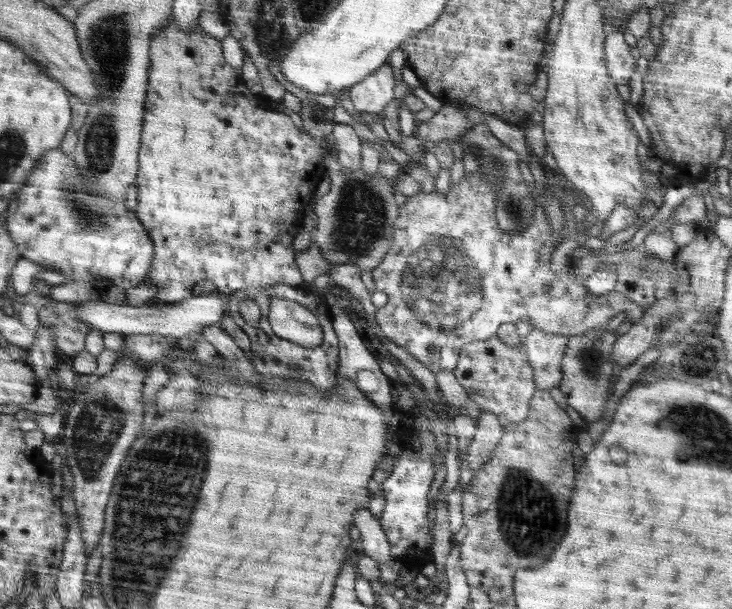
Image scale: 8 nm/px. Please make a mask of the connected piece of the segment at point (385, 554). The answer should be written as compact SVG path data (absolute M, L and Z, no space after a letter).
M360 510L356 528L362 534L364 554L370 556L377 564L389 564L391 544L388 542L380 522L368 510Z

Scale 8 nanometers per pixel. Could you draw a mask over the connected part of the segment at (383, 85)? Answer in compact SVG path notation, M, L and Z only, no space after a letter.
M390 64L377 68L373 75L349 88L357 112L381 113L394 99L395 78Z

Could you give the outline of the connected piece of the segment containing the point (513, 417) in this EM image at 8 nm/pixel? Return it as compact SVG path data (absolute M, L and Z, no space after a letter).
M497 335L486 340L476 340L461 348L462 356L453 370L456 380L465 388L481 411L498 416L500 425L506 430L513 424L524 422L529 417L529 404L536 394L536 383L532 363L523 347L510 348Z

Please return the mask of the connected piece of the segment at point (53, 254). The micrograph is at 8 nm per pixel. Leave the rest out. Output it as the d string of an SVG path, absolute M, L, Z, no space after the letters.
M61 148L46 151L38 160L36 170L30 174L30 184L21 188L18 196L7 198L6 229L17 244L22 258L36 264L61 272L67 281L88 281L98 290L103 287L136 288L147 279L156 246L150 240L149 232L138 218L126 208L125 201L114 202L105 199L95 191L93 184L87 181L78 170L73 156L67 155Z

